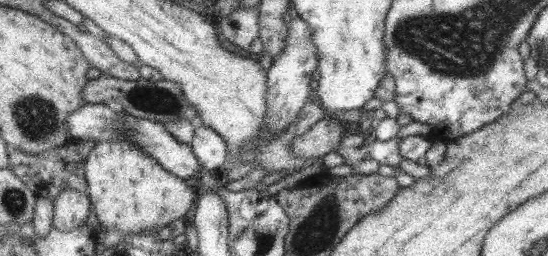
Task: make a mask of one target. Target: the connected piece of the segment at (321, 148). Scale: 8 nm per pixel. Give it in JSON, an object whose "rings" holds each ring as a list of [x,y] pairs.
{"rings":[[[325,117],[313,124],[309,130],[301,135],[293,135],[290,149],[293,155],[308,159],[310,157],[322,158],[330,151],[338,149],[344,129],[338,121]]]}

